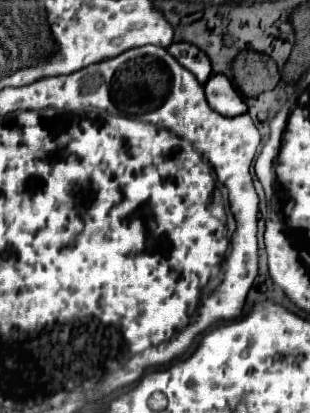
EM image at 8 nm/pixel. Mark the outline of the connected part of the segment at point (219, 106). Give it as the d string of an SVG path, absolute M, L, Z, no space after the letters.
M220 73L210 75L210 79L204 83L204 91L206 91L206 99L214 111L228 115L228 117L246 113L246 103L234 91L232 83L224 75L220 75Z

